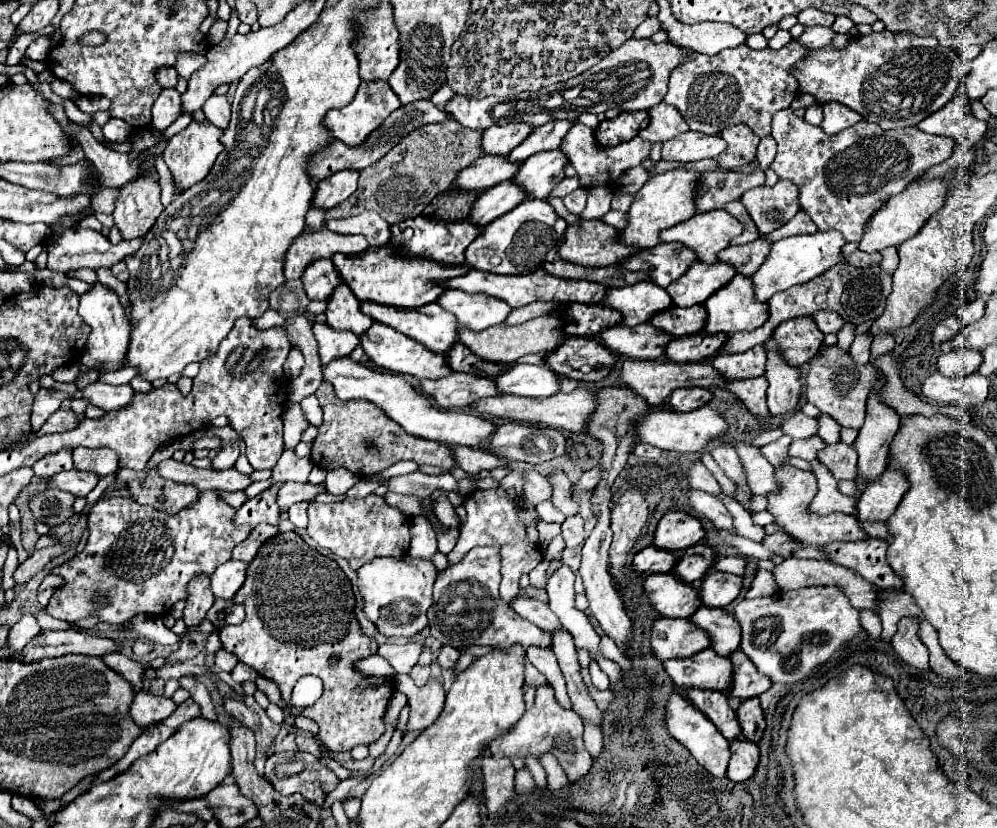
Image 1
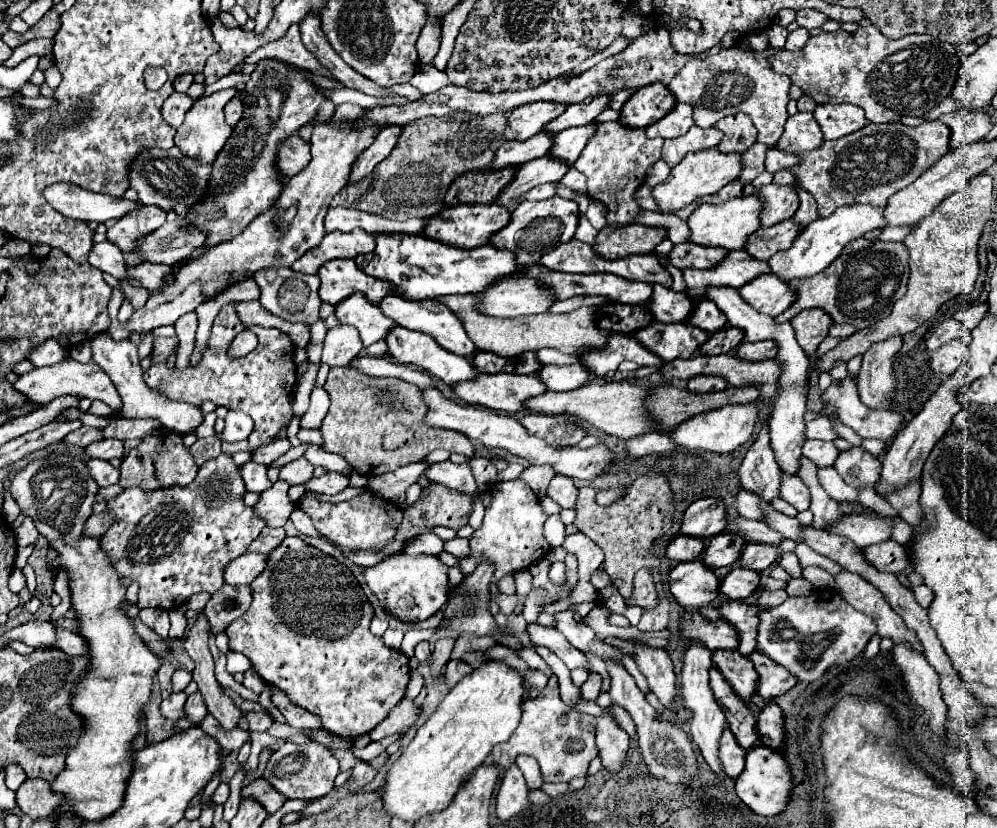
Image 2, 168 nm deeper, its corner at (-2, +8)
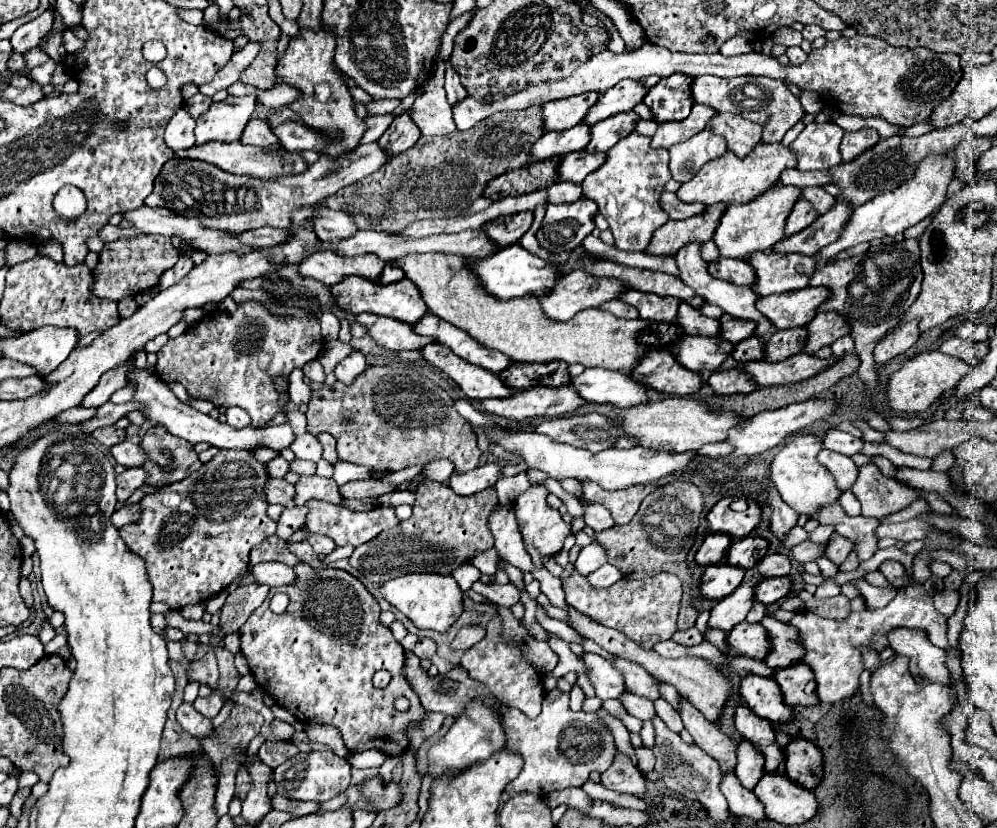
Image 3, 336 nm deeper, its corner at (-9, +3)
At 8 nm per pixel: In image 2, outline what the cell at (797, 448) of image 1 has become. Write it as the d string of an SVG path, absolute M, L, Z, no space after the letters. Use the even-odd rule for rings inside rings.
M806 440L802 446L802 454L816 466L832 466L834 460L838 458L838 448L832 442Z

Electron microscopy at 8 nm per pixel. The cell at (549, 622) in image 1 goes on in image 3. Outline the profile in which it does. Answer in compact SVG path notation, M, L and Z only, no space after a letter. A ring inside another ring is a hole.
M617 657L617 659L613 661L613 667L617 667L617 669L623 673L625 683L627 683L627 689L629 689L631 693L641 695L641 697L647 697L647 699L653 699L653 701L661 697L657 679L653 679L641 665Z

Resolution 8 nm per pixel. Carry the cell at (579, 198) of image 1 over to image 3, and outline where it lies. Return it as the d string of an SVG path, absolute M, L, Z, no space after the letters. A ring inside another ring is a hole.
M553 183L547 189L549 203L571 203L581 199L581 185L577 183Z

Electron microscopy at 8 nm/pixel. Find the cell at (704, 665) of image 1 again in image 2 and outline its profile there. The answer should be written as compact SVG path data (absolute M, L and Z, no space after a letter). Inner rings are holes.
M716 650L712 652L712 666L724 674L732 690L736 690L742 700L750 700L756 690L758 674L746 656L742 656L738 650Z

